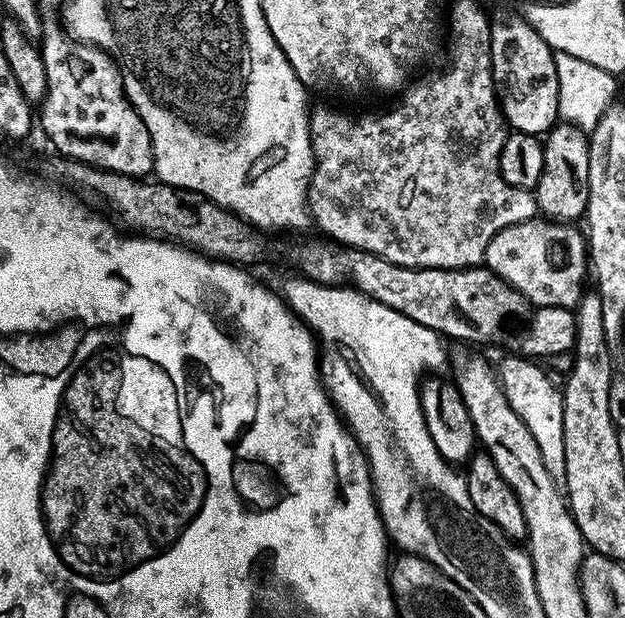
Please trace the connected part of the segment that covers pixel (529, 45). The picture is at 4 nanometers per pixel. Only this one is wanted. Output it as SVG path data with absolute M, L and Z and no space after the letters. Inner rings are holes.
M526 18L507 19L504 23L496 22L491 28L491 72L495 82L495 97L499 100L499 109L507 120L511 131L520 131L530 135L546 136L547 132L560 122L558 111L557 65L554 63L555 52L550 45L531 28Z

